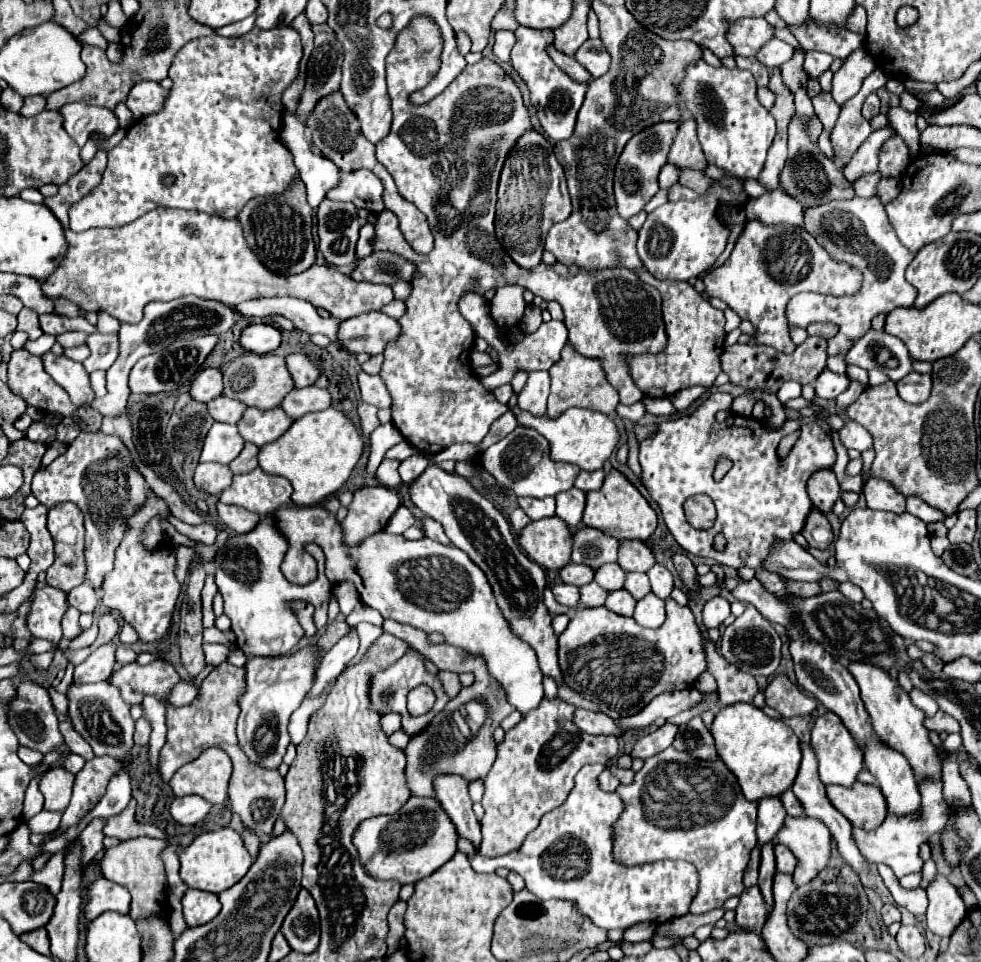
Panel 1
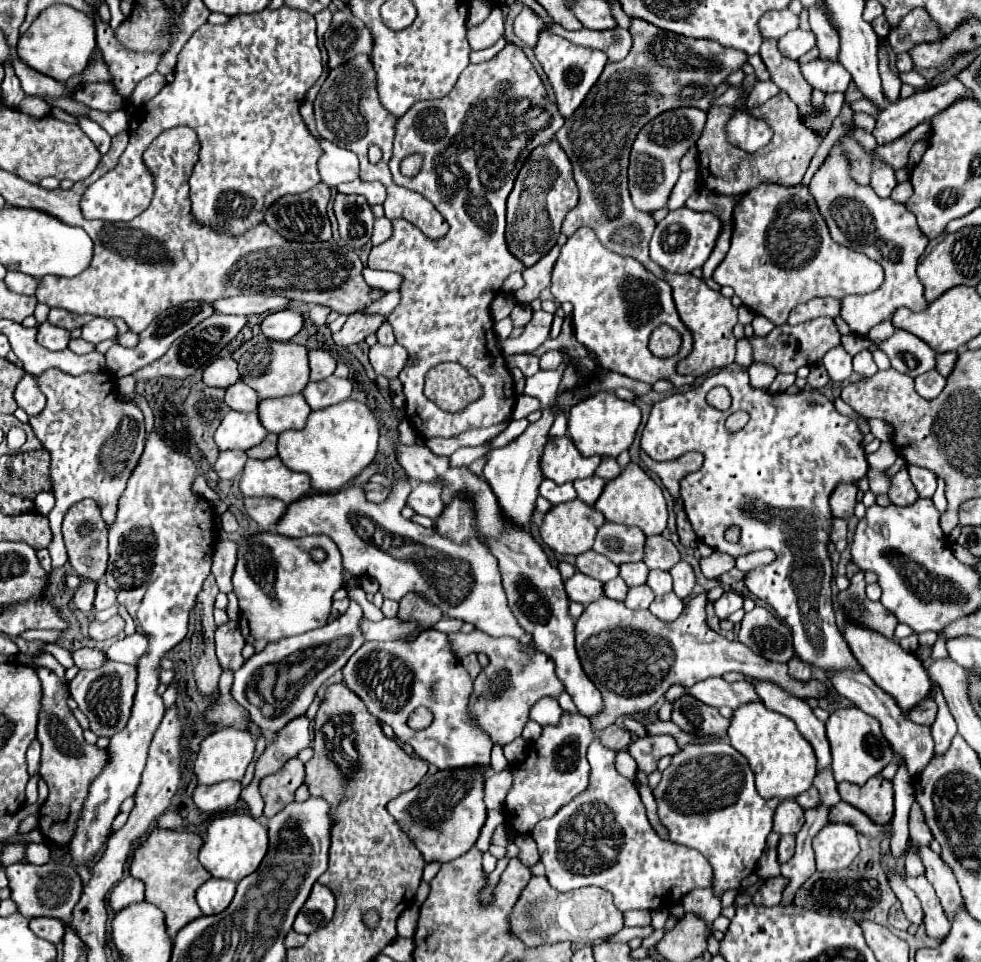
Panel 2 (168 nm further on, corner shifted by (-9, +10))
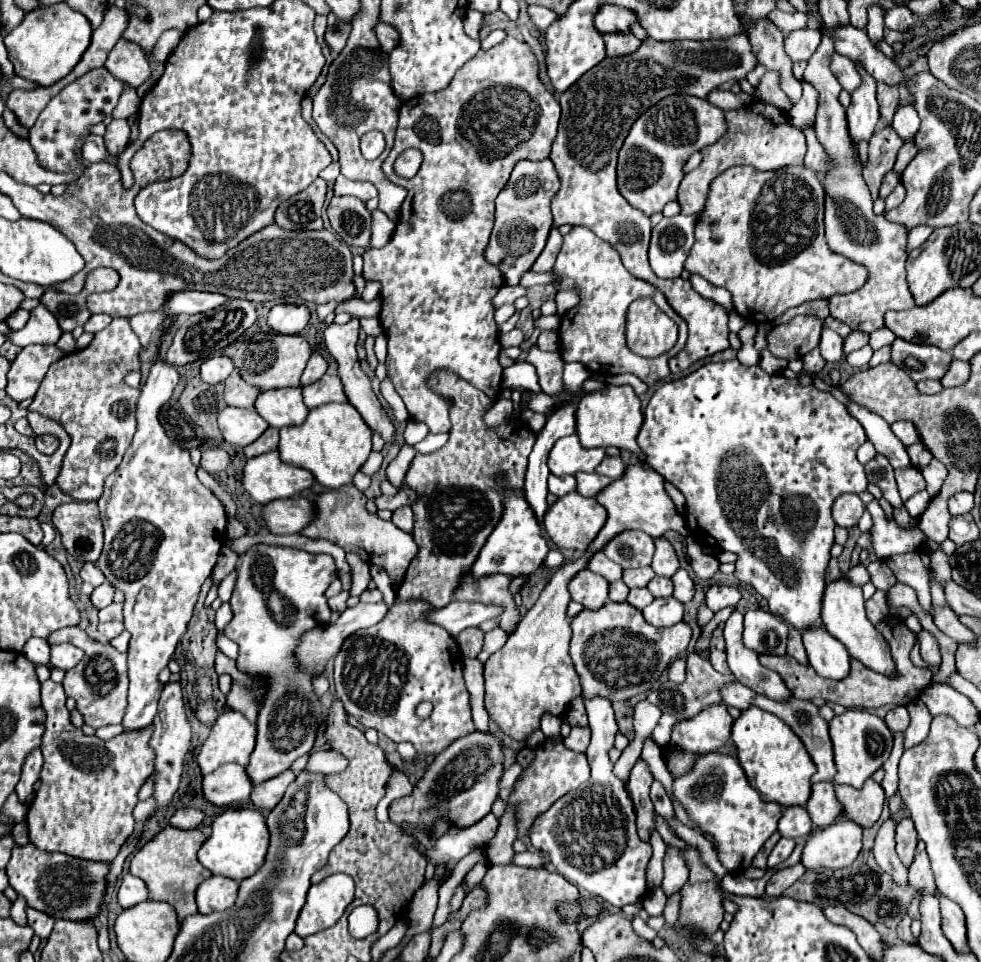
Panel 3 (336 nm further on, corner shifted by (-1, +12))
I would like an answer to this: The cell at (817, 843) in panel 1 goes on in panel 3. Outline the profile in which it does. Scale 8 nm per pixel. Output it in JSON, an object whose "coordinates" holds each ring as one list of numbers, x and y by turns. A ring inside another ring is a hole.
{"coordinates":[[849,820,825,826,821,830,809,832,805,838,801,864,805,868,845,868,849,866,861,850,861,826]]}

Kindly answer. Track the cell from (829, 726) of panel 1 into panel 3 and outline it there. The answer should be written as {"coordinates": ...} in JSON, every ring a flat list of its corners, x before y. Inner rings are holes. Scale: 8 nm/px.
{"coordinates":[[849,708,843,714,835,716,829,722,829,736,833,742,835,766,837,766,837,774,833,782,847,784,853,788,861,788,863,782,883,766,883,762,889,758,893,748,893,734,885,726,885,722,879,716,869,714,867,710,861,708]]}

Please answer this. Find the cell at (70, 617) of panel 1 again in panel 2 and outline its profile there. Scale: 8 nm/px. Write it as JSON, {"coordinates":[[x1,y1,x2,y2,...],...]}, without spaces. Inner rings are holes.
{"coordinates":[[89,580,83,582,83,584,77,588,75,598,73,598,77,610,81,610,81,612,89,612,89,610,93,608,95,590,97,590,97,582,89,582]]}

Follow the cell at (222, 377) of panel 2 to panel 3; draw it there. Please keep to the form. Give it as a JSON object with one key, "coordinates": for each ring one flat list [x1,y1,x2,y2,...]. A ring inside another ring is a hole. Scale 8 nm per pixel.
{"coordinates":[[213,356,201,364,201,380,207,384,225,382,227,376,233,372,233,362,227,356]]}

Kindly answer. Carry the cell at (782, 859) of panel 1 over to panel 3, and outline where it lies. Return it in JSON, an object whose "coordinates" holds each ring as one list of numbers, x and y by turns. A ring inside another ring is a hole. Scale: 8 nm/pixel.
{"coordinates":[[781,838,781,840,775,844,773,852,769,854,769,868,777,866,777,864,783,862,785,858,789,858,789,854,793,852,793,848,795,848,795,840,793,840,793,838]]}

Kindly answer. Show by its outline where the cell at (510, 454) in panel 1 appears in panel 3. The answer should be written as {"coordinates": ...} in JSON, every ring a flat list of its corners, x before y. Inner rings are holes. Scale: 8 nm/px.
{"coordinates":[[565,436,557,440,553,450,549,452,549,470,555,476,577,474,577,472,593,472,595,466,601,464,605,456,605,448,583,448,577,436]]}

